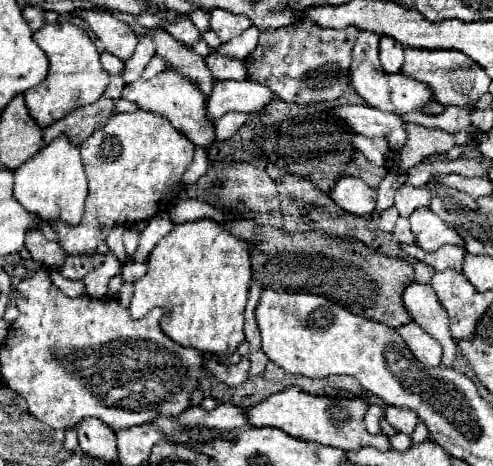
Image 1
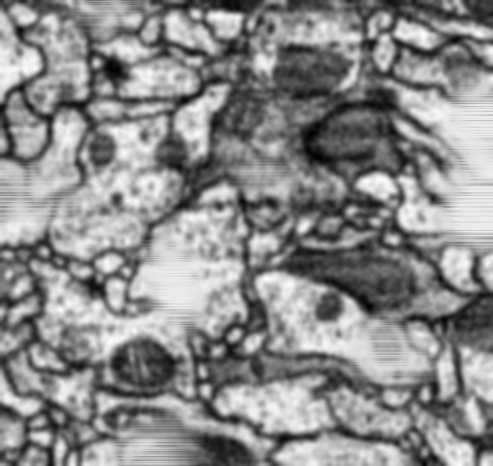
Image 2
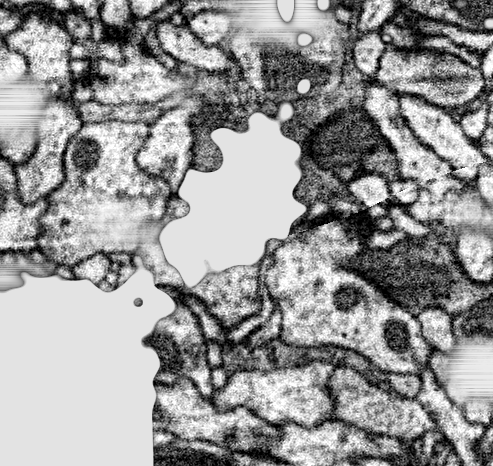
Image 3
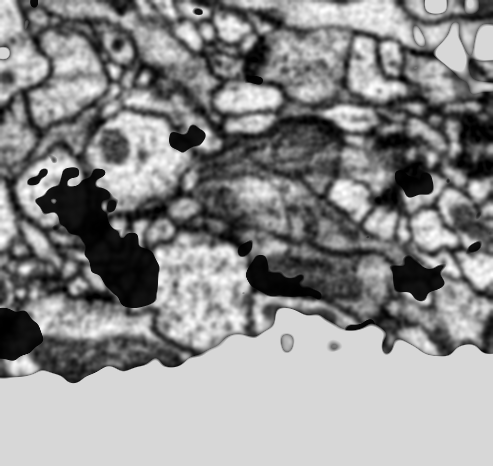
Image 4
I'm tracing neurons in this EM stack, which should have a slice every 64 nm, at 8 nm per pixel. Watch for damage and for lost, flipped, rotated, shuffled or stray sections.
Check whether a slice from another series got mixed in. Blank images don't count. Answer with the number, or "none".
none

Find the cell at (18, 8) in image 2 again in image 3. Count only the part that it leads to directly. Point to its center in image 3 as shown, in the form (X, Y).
(5, 21)

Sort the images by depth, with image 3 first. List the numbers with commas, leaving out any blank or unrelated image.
3, 2, 1, 4

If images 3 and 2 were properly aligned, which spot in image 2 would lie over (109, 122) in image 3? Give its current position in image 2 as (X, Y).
(123, 117)

